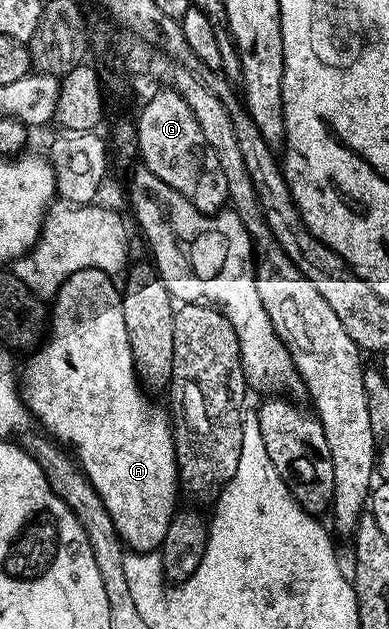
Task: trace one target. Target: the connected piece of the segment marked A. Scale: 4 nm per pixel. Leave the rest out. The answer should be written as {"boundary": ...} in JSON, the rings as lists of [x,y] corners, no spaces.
{"boundary":[[[81,269],[81,273],[73,273],[59,287],[53,302],[49,307],[49,330],[38,347],[34,348],[26,356],[27,364],[21,367],[21,394],[32,416],[40,423],[42,430],[54,439],[54,442],[73,452],[83,474],[90,481],[93,489],[101,497],[113,525],[117,529],[119,538],[132,552],[140,551],[158,552],[165,541],[165,533],[169,533],[171,519],[177,510],[179,495],[181,496],[181,484],[179,481],[179,465],[175,460],[175,442],[171,432],[171,420],[168,412],[159,407],[153,407],[147,400],[148,392],[144,390],[135,373],[135,362],[133,353],[129,349],[129,333],[125,329],[125,313],[123,312],[123,297],[116,280],[106,275],[101,269]]]}

